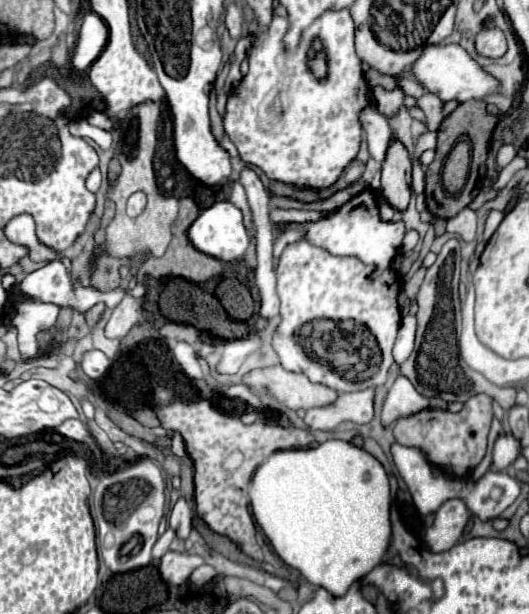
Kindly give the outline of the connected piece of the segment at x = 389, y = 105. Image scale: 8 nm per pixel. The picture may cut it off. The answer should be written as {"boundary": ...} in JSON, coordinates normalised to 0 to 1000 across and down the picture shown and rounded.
{"boundary":[[[701,142],[701,151],[705,151],[705,164],[701,171],[724,184],[728,191],[743,191],[750,187],[750,181],[762,174],[762,161],[766,161],[766,151],[758,142],[747,142],[743,148],[732,148],[724,142]]]}

